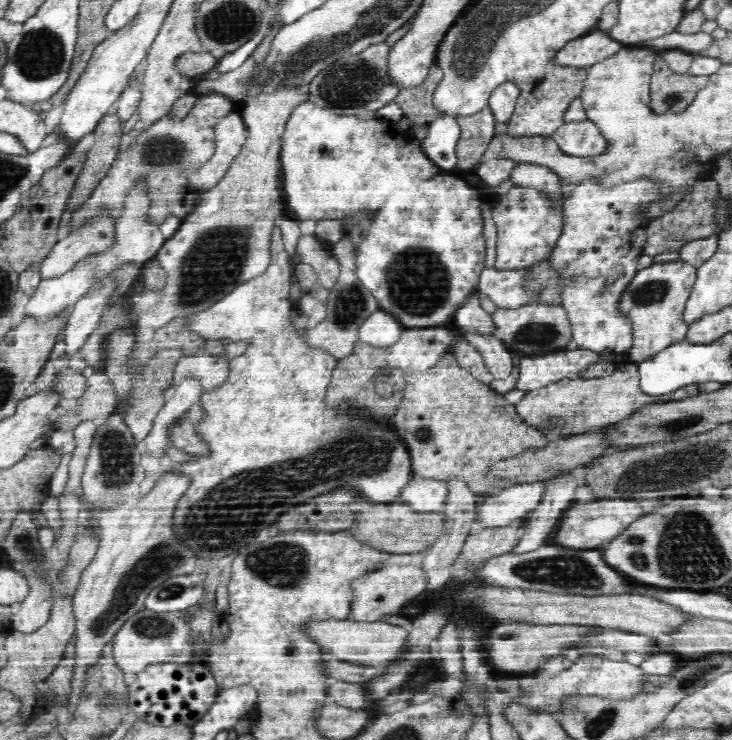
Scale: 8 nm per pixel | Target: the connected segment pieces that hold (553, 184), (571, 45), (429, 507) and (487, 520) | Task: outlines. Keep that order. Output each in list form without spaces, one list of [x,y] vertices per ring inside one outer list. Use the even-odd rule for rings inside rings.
[[[522,162],[514,168],[510,179],[514,184],[526,185],[550,193],[551,200],[555,202],[563,195],[563,187],[559,186],[561,178],[547,166]]]
[[[594,30],[586,35],[582,35],[576,40],[570,40],[562,50],[556,52],[552,58],[556,65],[566,65],[588,69],[600,61],[614,56],[625,48],[617,40],[608,36],[602,30]]]
[[[414,475],[397,494],[400,502],[408,503],[408,506],[416,512],[425,513],[442,513],[446,496],[448,496],[448,487],[444,481]]]
[[[544,481],[512,484],[498,494],[477,496],[476,522],[483,528],[501,527],[528,516],[544,493]]]

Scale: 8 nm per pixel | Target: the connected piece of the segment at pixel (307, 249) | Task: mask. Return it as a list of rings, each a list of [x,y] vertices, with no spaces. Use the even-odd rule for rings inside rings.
[[[301,236],[295,249],[298,260],[313,269],[313,273],[324,288],[332,290],[341,273],[341,265],[332,252],[322,248],[317,236]]]

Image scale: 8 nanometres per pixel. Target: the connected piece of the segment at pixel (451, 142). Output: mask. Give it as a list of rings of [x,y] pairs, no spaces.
[[[442,115],[429,124],[428,134],[420,146],[424,154],[443,172],[453,173],[458,166],[455,149],[460,134],[456,118]]]

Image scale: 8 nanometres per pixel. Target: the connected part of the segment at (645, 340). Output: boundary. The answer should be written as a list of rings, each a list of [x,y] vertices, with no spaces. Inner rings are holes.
[[[679,260],[655,263],[636,272],[635,278],[627,286],[627,292],[624,292],[625,296],[622,296],[620,302],[620,309],[628,313],[628,317],[635,324],[635,340],[628,352],[627,361],[638,364],[646,357],[668,348],[668,345],[684,341],[688,328],[691,327],[686,323],[684,312],[698,272],[695,267]]]

